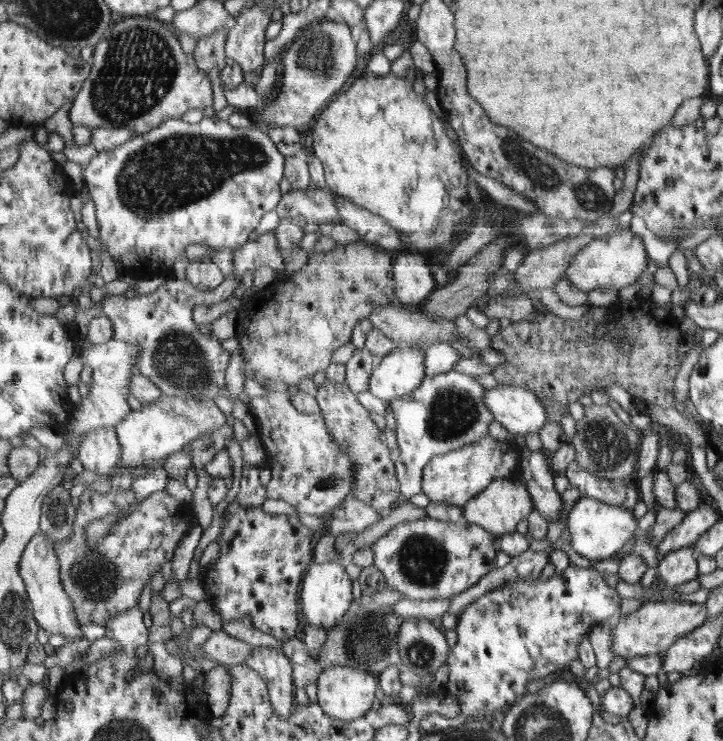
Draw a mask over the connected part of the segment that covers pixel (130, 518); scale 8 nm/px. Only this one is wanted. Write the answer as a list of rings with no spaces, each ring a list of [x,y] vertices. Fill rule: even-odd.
[[[132,489],[109,490],[100,494],[94,490],[86,490],[81,494],[81,500],[76,514],[73,534],[57,541],[55,550],[61,563],[61,576],[64,587],[74,601],[75,611],[78,613],[80,625],[106,625],[126,611],[137,607],[141,598],[141,592],[145,586],[152,586],[152,578],[158,570],[168,571],[170,560],[175,556],[175,550],[179,548],[181,538],[189,532],[192,520],[194,520],[192,506],[183,506],[183,502],[174,497],[167,490],[151,493],[145,500],[138,500],[138,495]],[[123,511],[124,516],[116,522],[107,536],[104,536],[93,549],[88,548],[86,540],[86,526],[94,520],[99,520],[105,515]]]

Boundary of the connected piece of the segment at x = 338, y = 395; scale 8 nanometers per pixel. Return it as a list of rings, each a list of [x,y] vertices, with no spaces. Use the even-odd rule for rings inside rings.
[[[327,378],[325,383],[318,388],[317,399],[320,404],[321,414],[327,420],[330,431],[333,432],[334,440],[346,442],[350,450],[350,458],[354,460],[356,473],[356,487],[352,494],[354,498],[373,505],[380,514],[387,514],[388,510],[402,502],[402,489],[396,475],[396,461],[389,459],[391,451],[382,438],[382,431],[371,420],[372,413],[362,405],[358,394],[355,394],[347,382],[337,382]]]

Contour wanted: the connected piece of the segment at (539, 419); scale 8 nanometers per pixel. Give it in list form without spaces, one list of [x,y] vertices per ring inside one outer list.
[[[498,384],[496,387],[486,390],[486,405],[487,409],[494,414],[495,421],[514,434],[526,436],[527,434],[537,433],[550,421],[547,406],[542,403],[537,393],[527,387]]]

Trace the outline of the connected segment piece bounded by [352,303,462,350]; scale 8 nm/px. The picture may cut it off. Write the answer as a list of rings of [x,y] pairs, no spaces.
[[[398,303],[391,304],[389,307],[375,307],[373,314],[365,320],[360,321],[359,326],[355,328],[355,332],[352,335],[352,344],[359,349],[365,347],[367,335],[373,327],[383,331],[391,340],[398,343],[399,346],[413,347],[419,345],[426,350],[430,346],[439,343],[462,342],[462,339],[458,336],[456,321],[436,320],[436,318],[432,318],[432,316],[418,309],[407,308]]]

